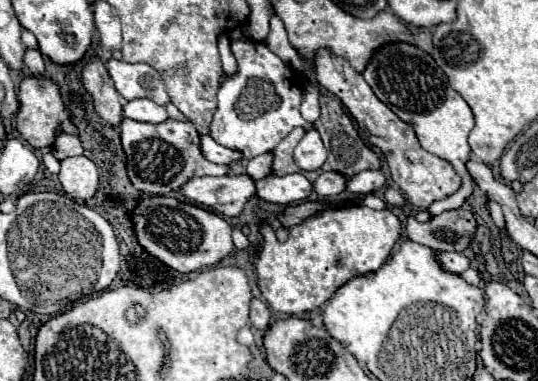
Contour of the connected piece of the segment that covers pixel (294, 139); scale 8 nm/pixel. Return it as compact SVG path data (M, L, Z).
M304 128L292 130L276 148L274 148L274 162L272 162L272 174L276 176L286 176L290 172L302 172L294 158L292 158L292 150L296 148L296 144L300 142L300 138L304 136Z

